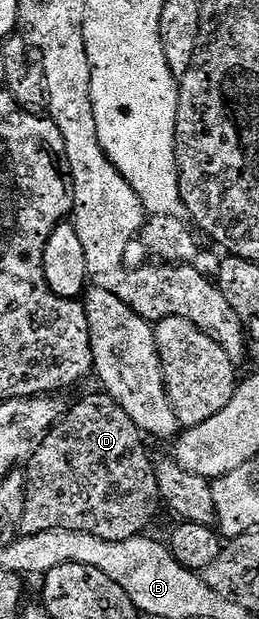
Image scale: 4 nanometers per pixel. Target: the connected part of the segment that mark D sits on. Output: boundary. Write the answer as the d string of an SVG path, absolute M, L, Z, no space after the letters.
M106 393L89 395L70 406L48 432L40 438L27 463L23 517L19 528L23 535L51 529L69 529L89 533L107 541L123 541L142 534L154 522L149 499L160 500L154 460L149 460L143 432Z

